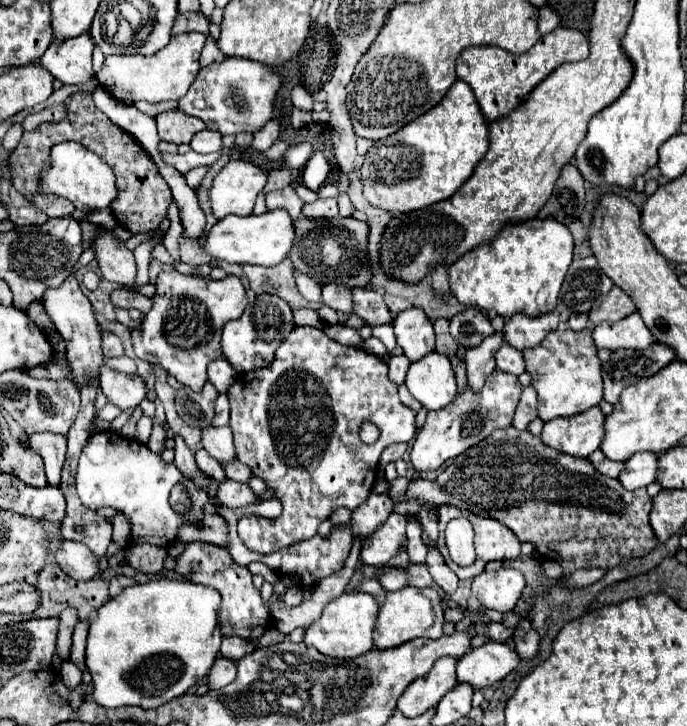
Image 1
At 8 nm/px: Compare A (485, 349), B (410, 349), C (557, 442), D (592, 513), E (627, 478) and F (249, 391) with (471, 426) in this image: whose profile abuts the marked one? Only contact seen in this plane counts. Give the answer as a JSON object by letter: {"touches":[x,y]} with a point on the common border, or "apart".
{"A":{"touches":[483,385]},"B":"apart","C":"apart","D":{"touches":[481,440]},"E":"apart","F":{"touches":[414,436]}}

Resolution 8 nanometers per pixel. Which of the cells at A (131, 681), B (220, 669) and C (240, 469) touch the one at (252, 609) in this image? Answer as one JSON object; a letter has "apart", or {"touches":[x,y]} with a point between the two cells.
{"A":{"touches":[219,604]},"B":"apart","C":"apart"}

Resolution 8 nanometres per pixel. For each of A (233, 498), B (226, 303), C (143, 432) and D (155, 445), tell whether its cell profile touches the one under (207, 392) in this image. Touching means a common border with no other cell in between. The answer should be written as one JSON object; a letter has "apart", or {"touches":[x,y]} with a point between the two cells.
{"A":"apart","B":{"touches":[193,390]},"C":"apart","D":"apart"}

